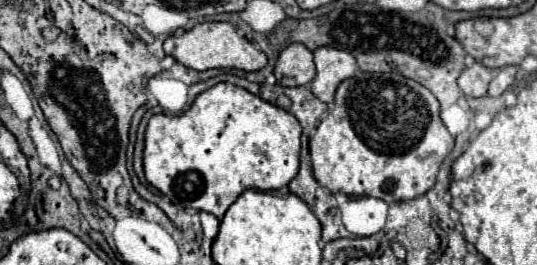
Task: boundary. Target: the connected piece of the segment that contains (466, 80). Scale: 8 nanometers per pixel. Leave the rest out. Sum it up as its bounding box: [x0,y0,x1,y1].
[458,62,492,98]

